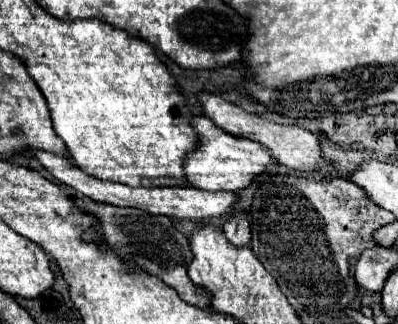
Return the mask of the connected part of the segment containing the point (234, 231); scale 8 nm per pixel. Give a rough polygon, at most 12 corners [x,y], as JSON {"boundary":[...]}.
{"boundary":[[233,213],[223,225],[233,245],[249,245],[249,219]]}

